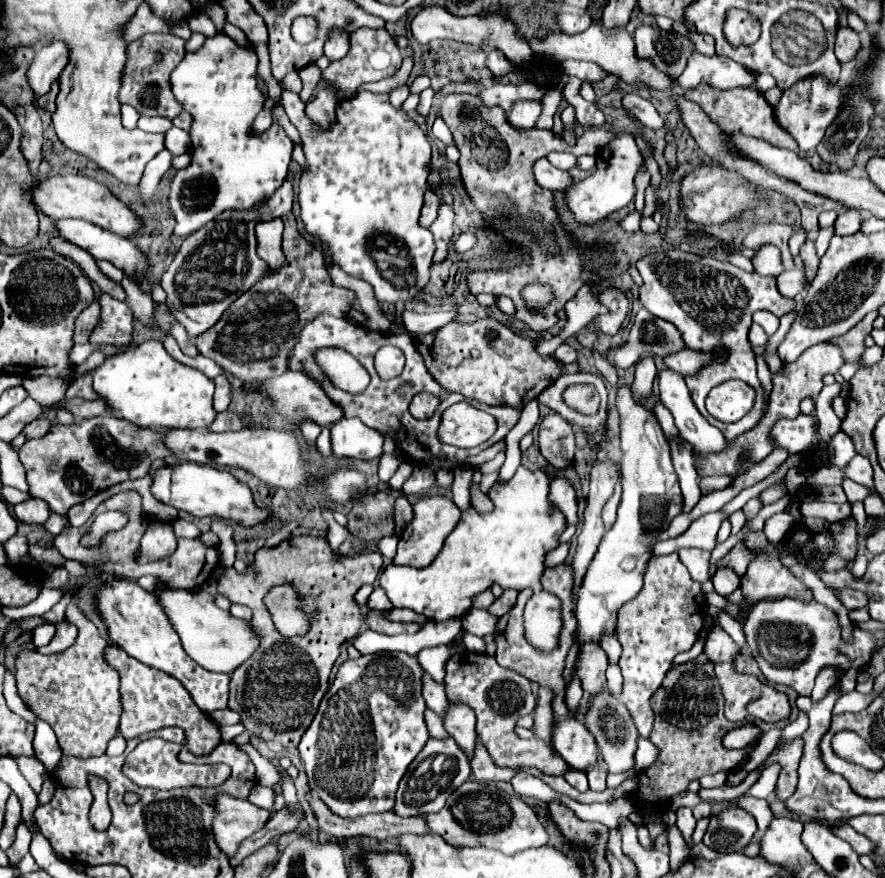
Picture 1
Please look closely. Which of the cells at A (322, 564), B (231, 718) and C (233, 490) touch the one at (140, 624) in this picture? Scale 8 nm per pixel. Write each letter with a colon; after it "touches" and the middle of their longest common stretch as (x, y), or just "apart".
A: touches (229, 689)
B: touches (217, 709)
C: apart

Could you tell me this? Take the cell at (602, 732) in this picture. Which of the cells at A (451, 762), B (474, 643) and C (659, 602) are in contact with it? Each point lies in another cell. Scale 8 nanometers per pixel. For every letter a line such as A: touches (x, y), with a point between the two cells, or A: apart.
A: apart
B: apart
C: touches (630, 715)

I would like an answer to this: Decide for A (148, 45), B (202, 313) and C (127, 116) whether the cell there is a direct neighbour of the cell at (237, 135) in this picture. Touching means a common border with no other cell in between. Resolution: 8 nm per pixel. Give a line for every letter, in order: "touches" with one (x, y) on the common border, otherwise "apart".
A: touches (171, 86)
B: touches (234, 209)
C: apart

